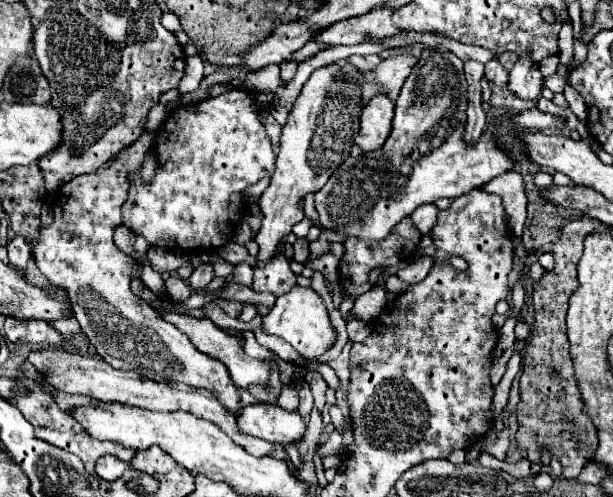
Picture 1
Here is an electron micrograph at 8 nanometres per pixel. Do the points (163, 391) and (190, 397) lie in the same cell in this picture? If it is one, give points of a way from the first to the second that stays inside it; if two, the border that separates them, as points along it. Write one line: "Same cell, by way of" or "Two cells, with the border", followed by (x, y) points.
Same cell, by way of (177, 395)

